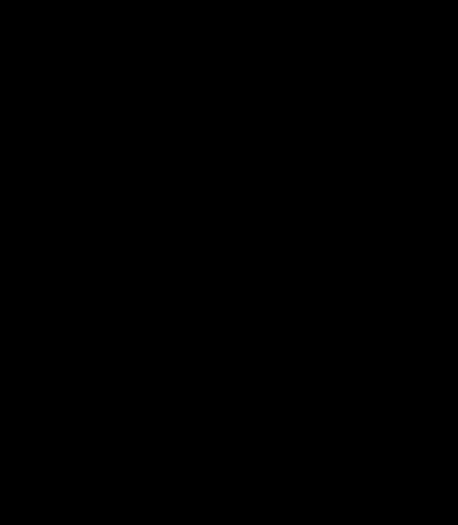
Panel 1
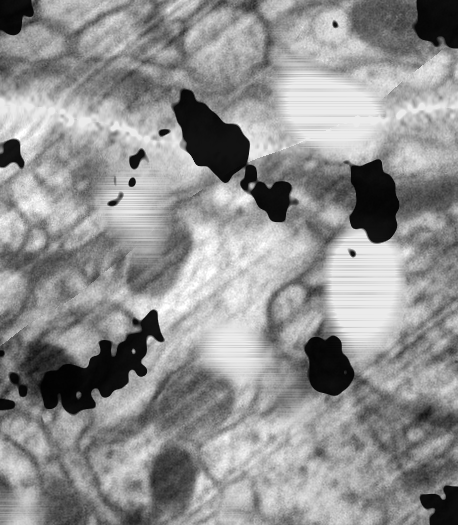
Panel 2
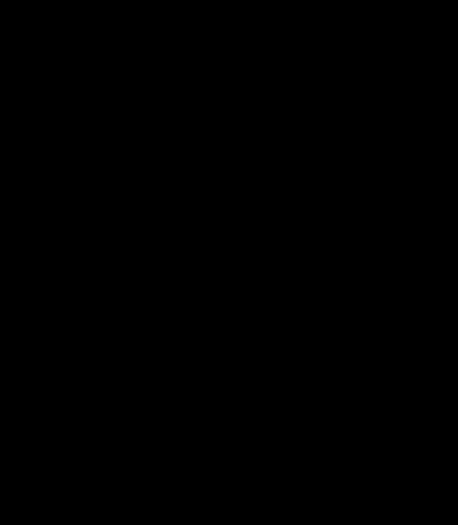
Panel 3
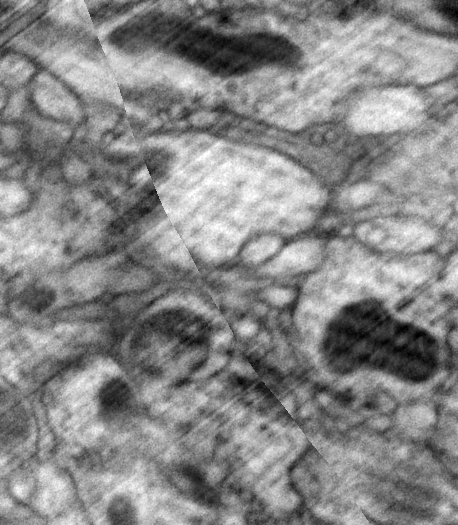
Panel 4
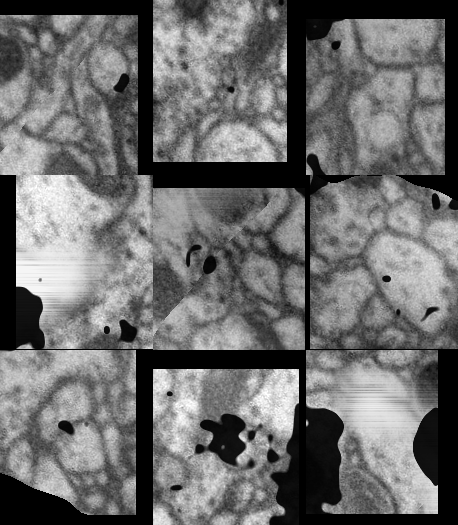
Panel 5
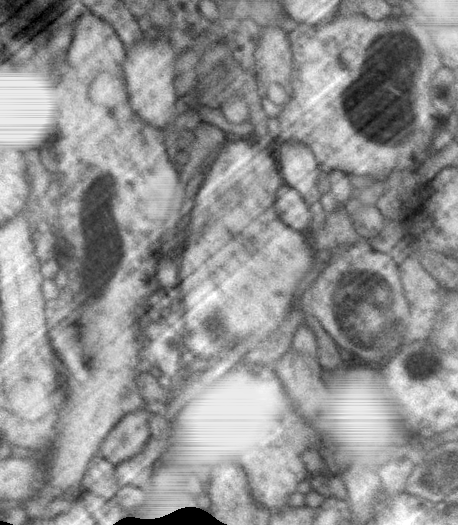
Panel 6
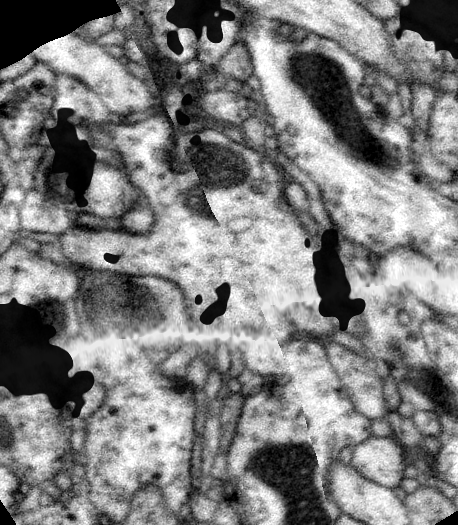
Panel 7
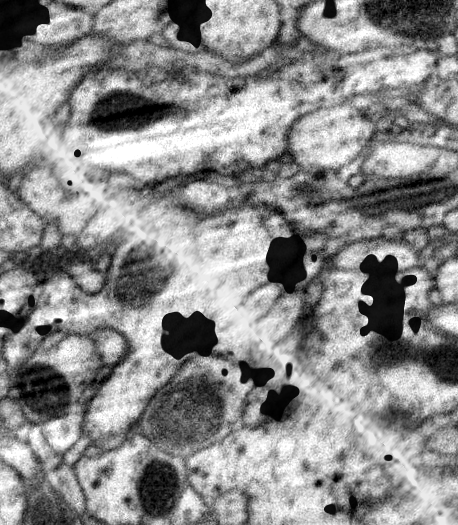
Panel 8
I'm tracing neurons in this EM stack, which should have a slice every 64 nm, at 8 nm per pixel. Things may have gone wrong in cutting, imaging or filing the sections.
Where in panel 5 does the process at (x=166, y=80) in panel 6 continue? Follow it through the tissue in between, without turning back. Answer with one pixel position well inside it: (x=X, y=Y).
(x=282, y=407)

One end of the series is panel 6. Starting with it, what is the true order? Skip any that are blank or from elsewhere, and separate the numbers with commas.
6, 4, 7, 8, 2, 5

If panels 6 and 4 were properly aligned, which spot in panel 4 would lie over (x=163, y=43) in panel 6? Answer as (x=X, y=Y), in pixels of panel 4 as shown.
(x=432, y=124)

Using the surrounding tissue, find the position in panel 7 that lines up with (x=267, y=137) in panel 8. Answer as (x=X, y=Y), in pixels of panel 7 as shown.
(x=377, y=224)

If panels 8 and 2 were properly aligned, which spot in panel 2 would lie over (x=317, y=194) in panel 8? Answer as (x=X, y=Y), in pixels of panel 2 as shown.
(x=345, y=193)

